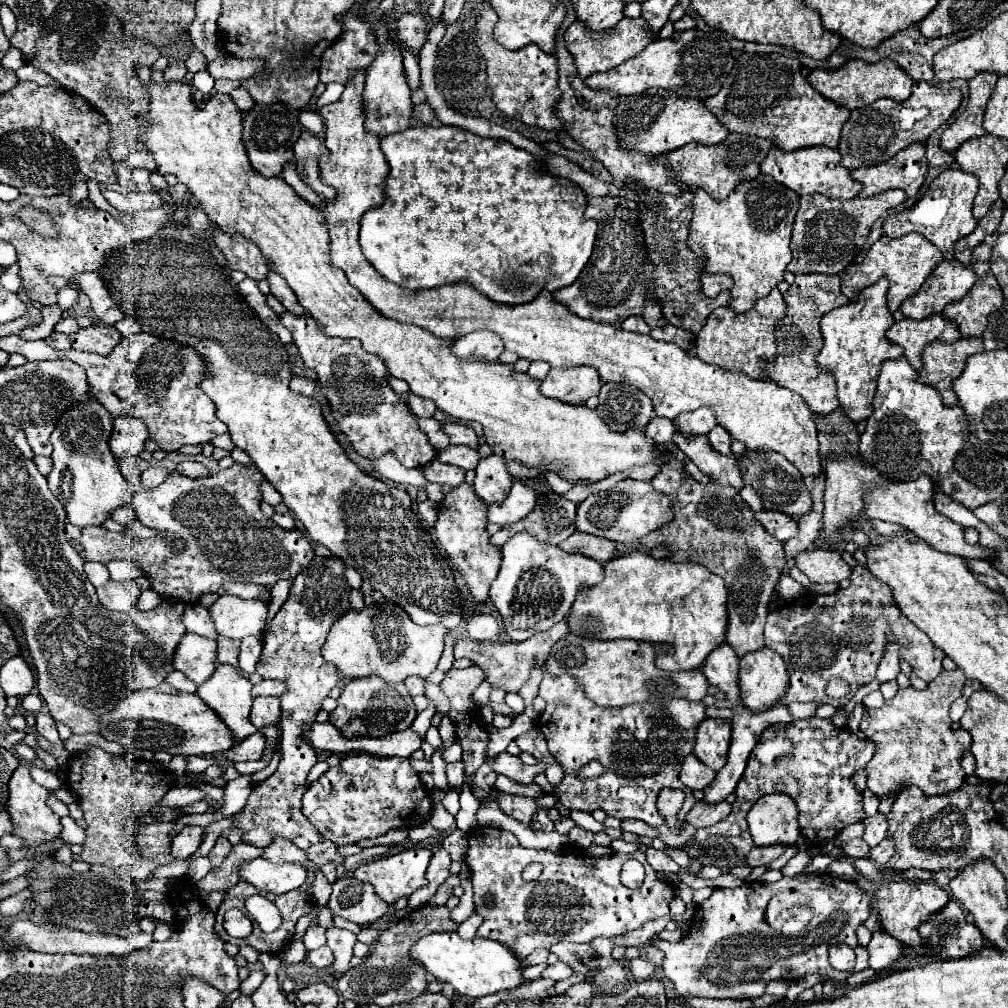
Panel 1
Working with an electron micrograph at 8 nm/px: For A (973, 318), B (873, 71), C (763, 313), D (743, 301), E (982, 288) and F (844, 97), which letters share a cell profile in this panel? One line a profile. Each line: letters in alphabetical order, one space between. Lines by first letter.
A E
B F
C
D

